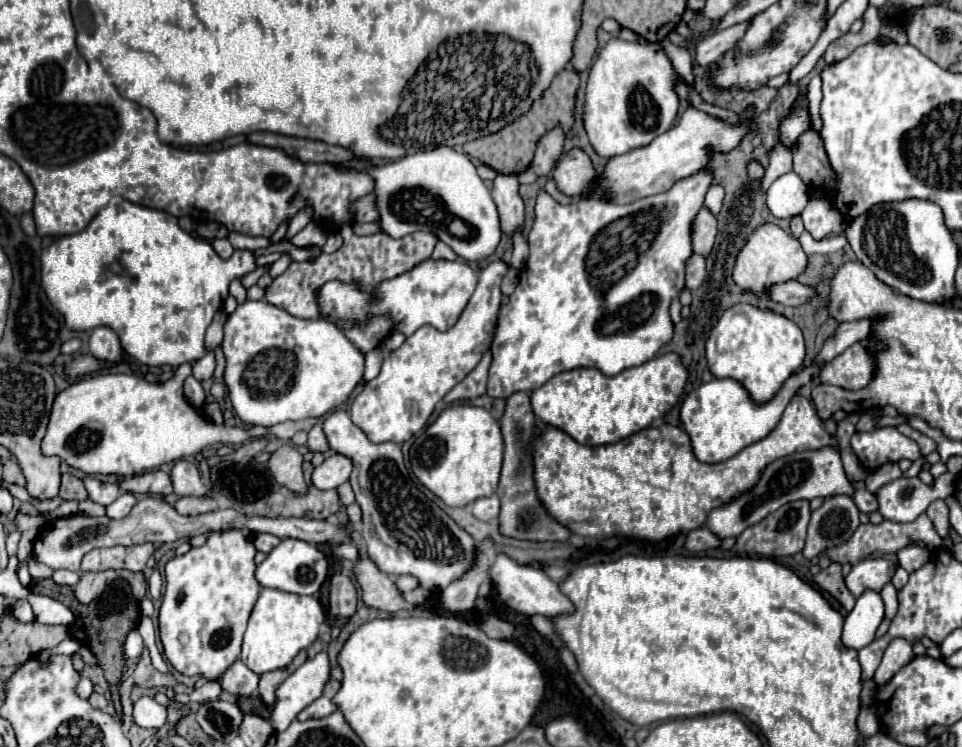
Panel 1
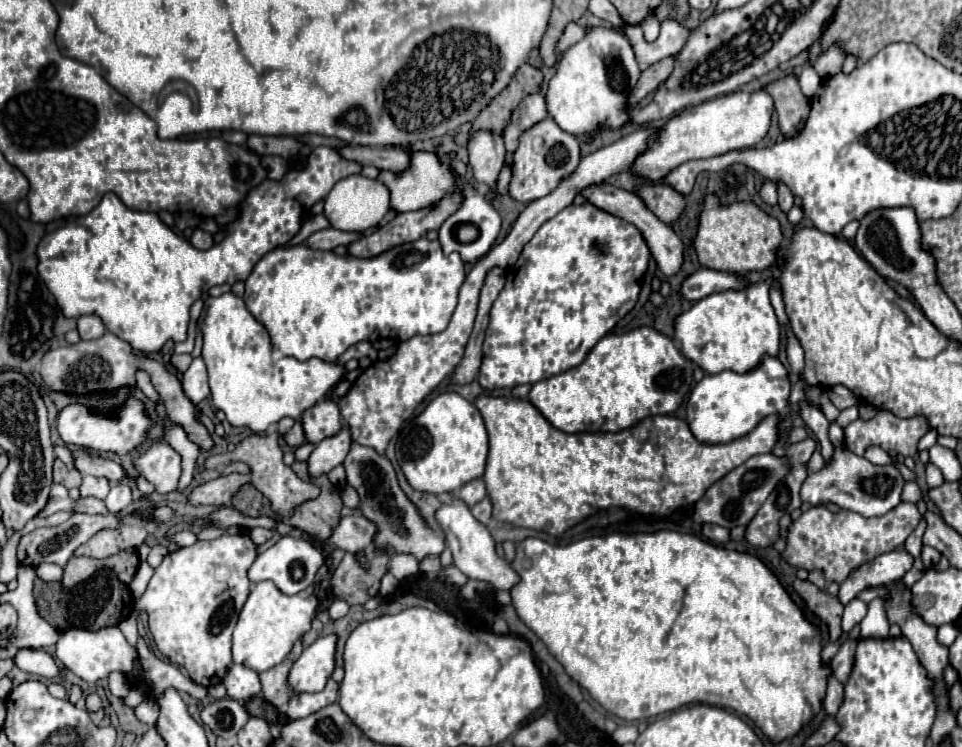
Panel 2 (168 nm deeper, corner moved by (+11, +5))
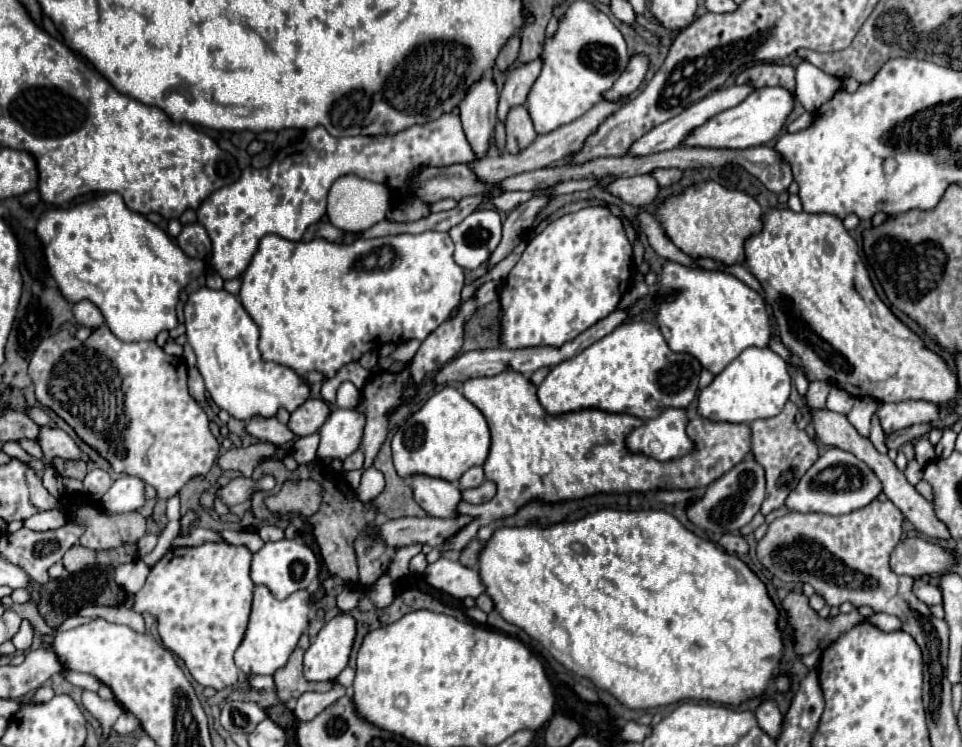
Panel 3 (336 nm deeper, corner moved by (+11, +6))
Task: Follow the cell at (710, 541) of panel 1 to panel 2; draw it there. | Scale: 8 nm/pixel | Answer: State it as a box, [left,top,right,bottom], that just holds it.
[701,525,729,545]

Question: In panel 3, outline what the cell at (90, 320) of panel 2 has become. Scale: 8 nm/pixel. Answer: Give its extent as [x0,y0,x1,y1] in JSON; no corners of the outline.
[73,300,105,328]

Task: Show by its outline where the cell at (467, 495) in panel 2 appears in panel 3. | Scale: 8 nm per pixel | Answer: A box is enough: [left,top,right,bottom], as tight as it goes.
[461,466,485,490]

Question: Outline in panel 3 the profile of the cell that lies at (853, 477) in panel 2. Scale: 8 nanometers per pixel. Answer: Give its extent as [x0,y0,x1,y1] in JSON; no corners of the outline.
[785,448,881,516]

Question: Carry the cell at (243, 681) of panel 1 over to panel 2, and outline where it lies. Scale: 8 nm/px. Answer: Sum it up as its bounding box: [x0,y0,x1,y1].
[221,665,261,701]

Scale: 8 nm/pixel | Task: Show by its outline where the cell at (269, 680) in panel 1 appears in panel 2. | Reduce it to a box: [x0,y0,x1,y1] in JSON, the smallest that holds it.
[259,641,303,707]

